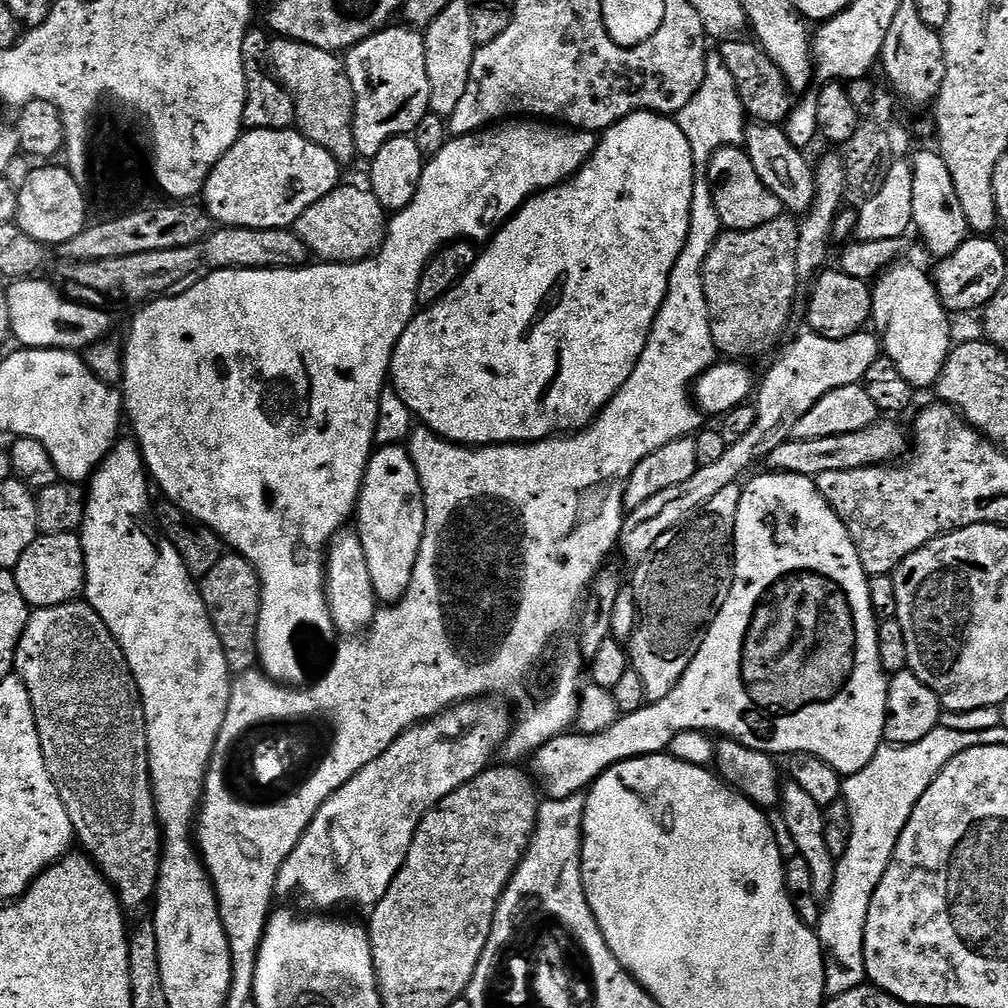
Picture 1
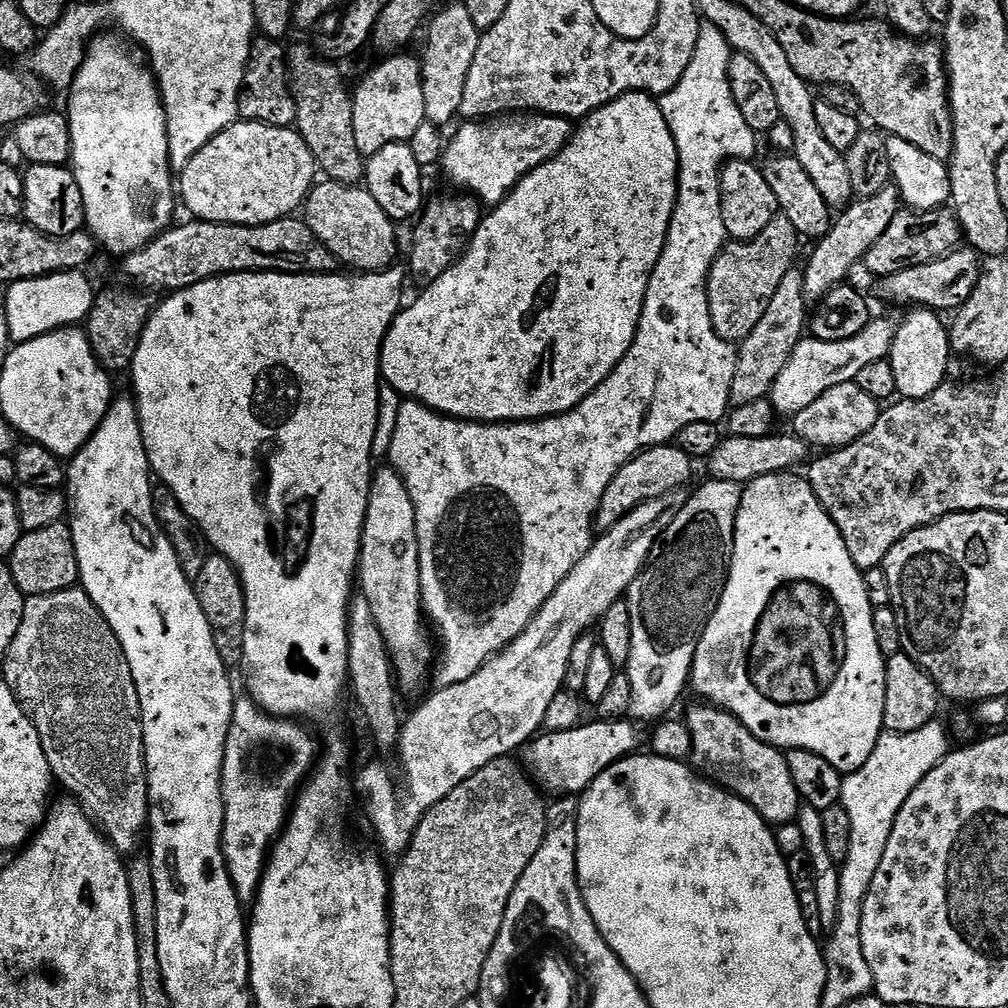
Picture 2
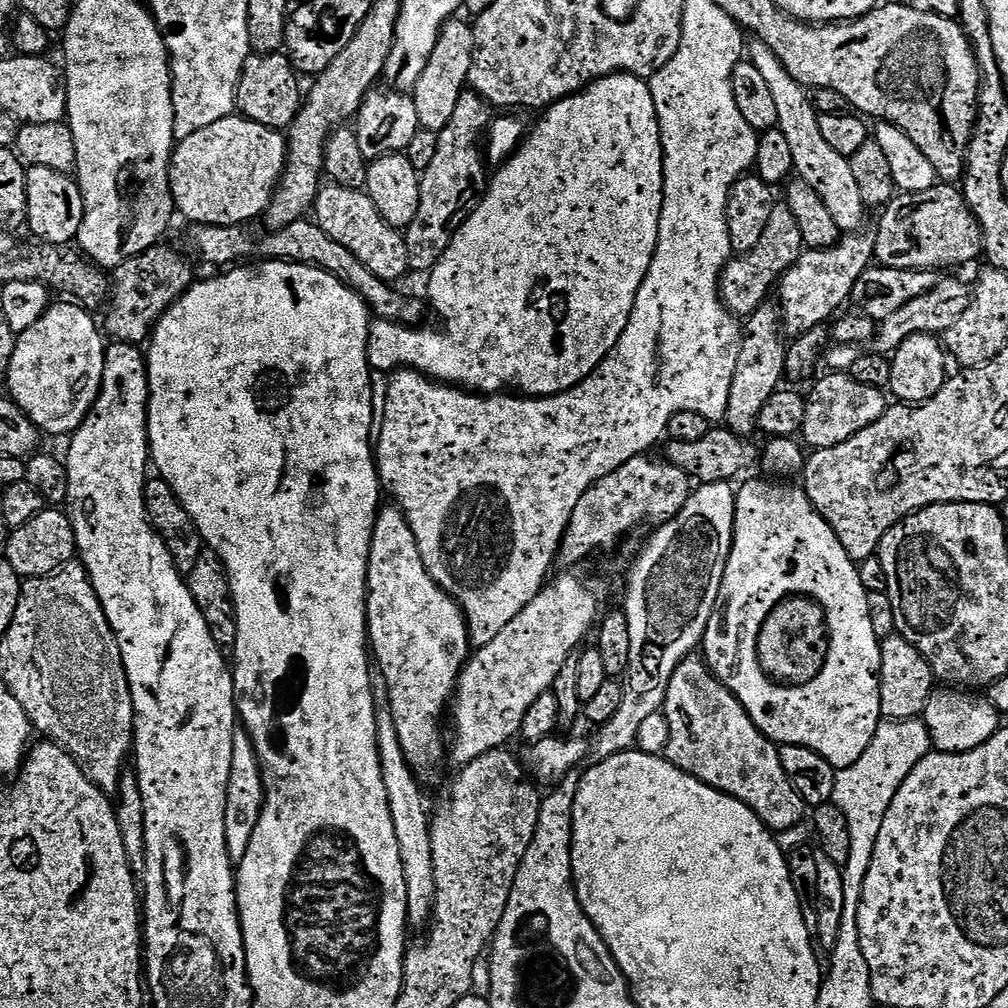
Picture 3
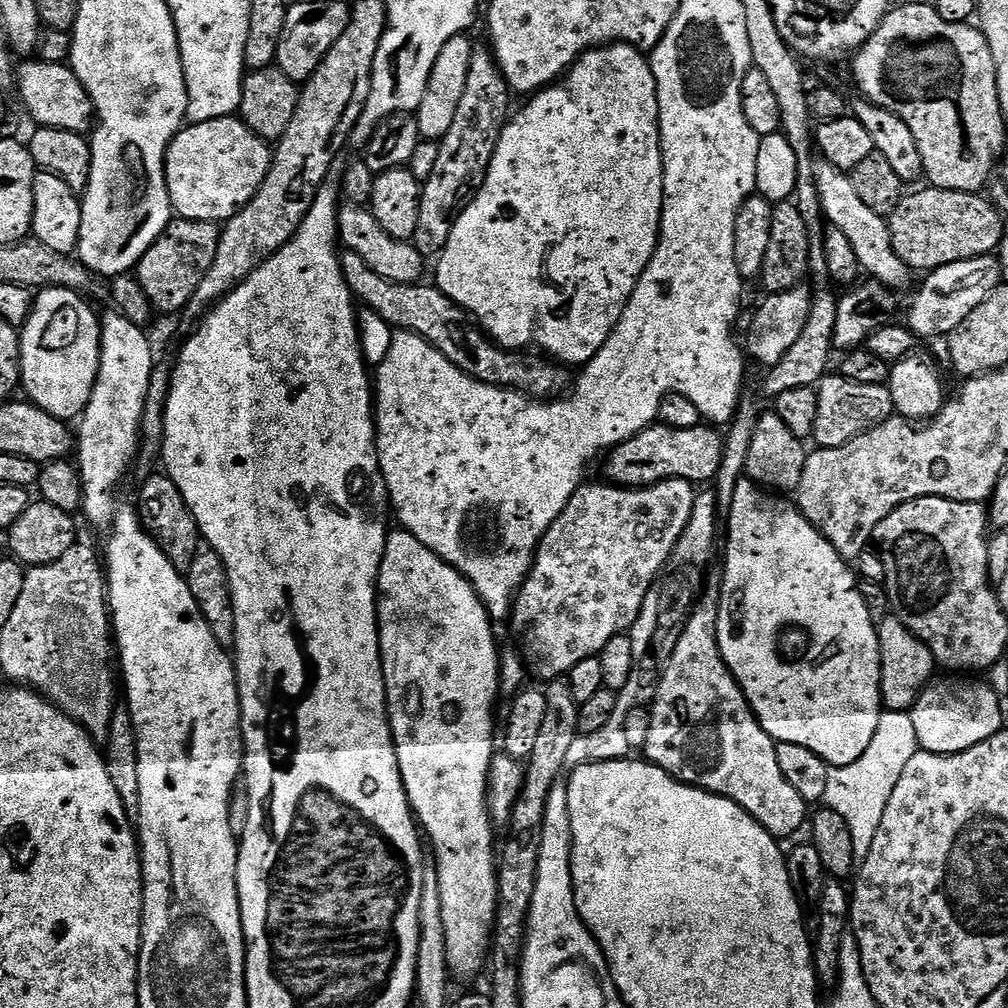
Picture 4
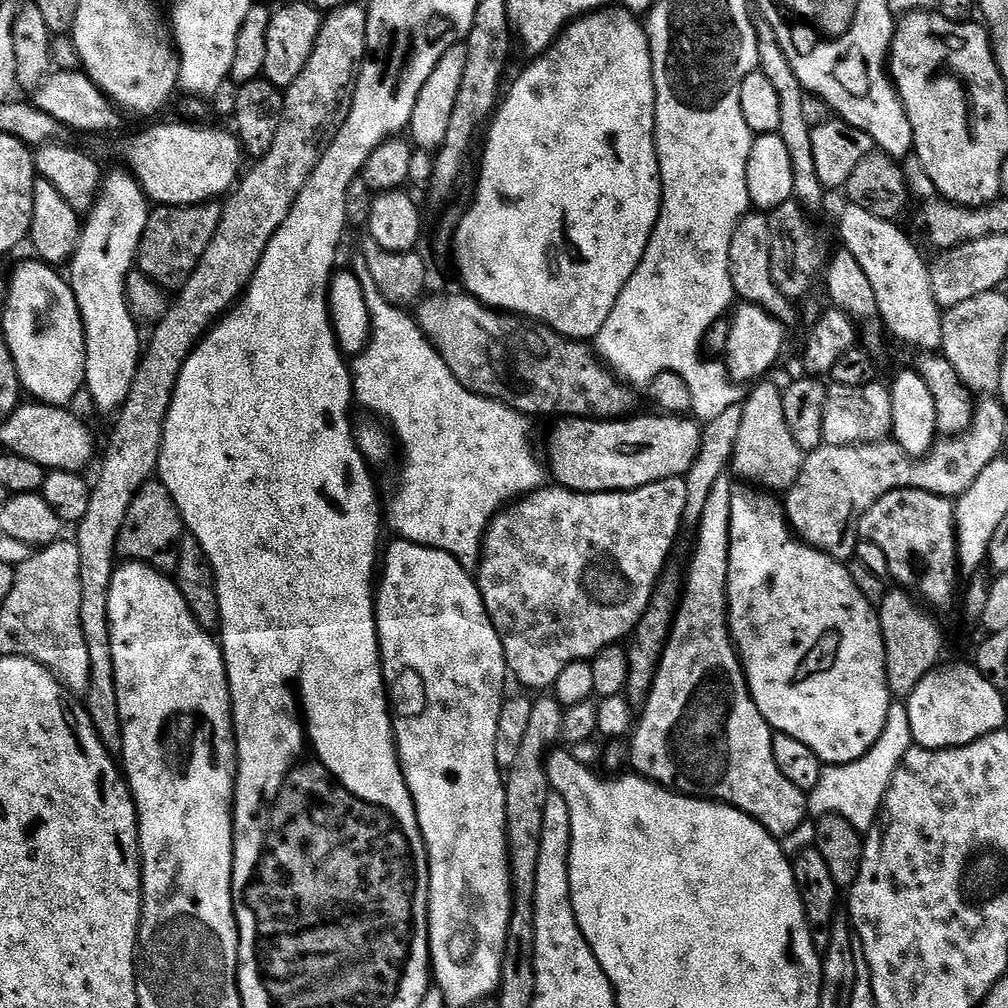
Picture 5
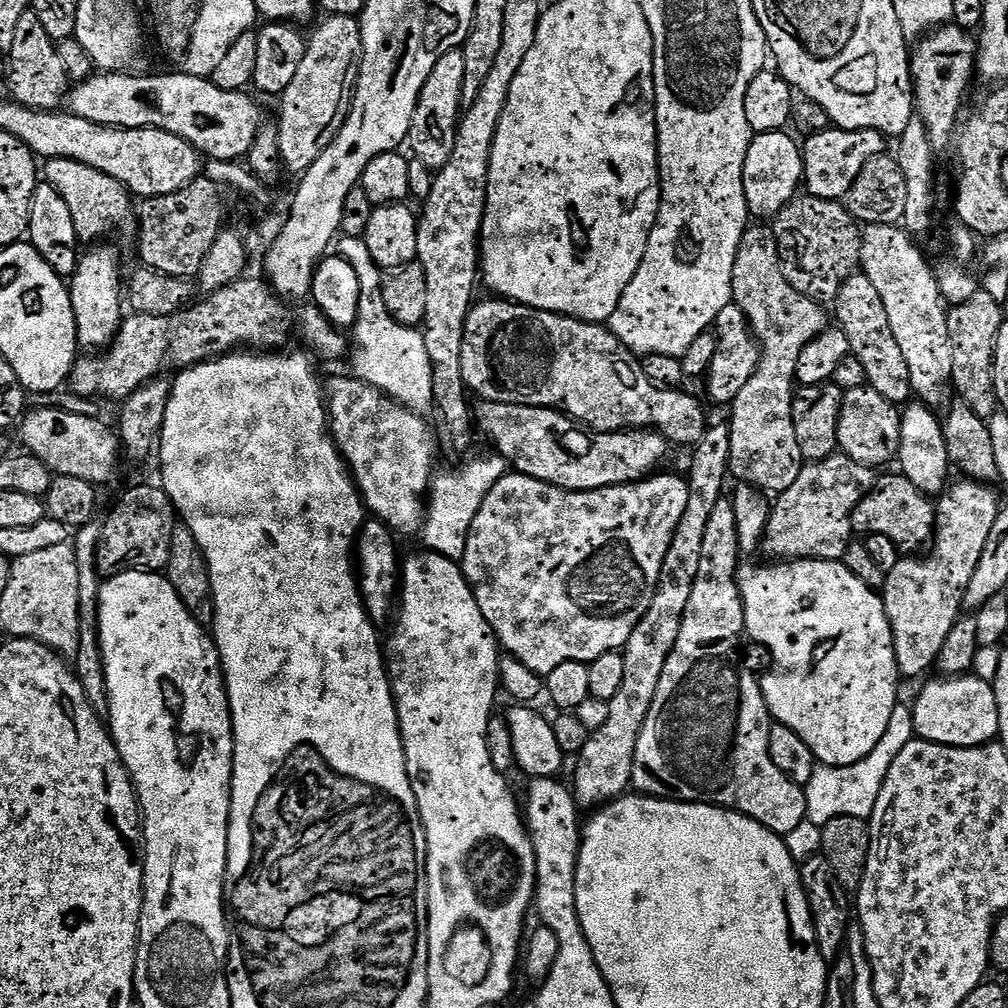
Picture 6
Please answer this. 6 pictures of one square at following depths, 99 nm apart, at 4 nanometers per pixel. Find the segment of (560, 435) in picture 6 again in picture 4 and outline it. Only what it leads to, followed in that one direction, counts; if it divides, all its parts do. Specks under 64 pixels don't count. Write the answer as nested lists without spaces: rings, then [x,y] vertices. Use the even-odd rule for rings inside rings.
[[[657,422],[611,449],[603,461],[604,472],[613,485],[621,488],[647,488],[664,480],[689,480],[694,486],[704,486],[700,484],[715,481],[722,466],[725,437],[715,431],[719,432],[712,426],[676,429]]]

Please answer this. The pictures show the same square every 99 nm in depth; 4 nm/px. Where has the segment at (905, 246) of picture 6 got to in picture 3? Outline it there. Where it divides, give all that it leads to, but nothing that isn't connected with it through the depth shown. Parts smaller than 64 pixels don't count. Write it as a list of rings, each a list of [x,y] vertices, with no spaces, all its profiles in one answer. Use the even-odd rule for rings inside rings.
[[[758,38],[747,45],[746,56],[754,66],[758,66],[762,78],[766,78],[766,83],[770,85],[770,94],[778,106],[778,130],[786,134],[786,143],[794,157],[795,175],[804,180],[806,186],[813,188],[818,193],[818,198],[822,198],[822,202],[826,202],[826,210],[830,210],[834,222],[838,222],[841,233],[859,233],[863,229],[860,227],[864,224],[866,209],[858,194],[854,170],[850,170],[849,157],[838,154],[838,150],[832,149],[826,138],[822,138],[821,115],[812,105],[809,89],[798,83],[784,69],[778,54],[774,54],[774,50],[770,50],[770,46],[766,46]]]

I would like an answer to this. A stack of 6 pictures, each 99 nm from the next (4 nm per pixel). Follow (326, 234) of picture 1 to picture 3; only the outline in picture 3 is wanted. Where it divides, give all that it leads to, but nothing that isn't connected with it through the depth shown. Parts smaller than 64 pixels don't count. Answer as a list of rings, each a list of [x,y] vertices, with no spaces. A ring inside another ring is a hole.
[[[329,183],[321,187],[316,195],[314,205],[314,219],[330,238],[342,242],[370,274],[374,274],[380,280],[397,282],[404,275],[409,275],[408,266],[408,241],[405,233],[399,228],[391,228],[378,214],[378,206],[368,196],[367,191],[354,188],[343,188],[341,184]]]

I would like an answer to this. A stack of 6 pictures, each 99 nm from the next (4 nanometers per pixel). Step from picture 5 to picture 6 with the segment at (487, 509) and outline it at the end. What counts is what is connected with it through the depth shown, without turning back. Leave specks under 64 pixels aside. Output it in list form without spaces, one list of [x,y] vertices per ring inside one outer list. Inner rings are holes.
[[[341,235],[338,254],[350,262],[350,266],[354,266],[354,274],[358,274],[358,318],[354,329],[356,340],[354,336],[354,347],[350,352],[351,375],[374,386],[379,392],[385,392],[391,400],[397,400],[413,412],[427,413],[426,410],[433,407],[434,382],[423,331],[402,326],[386,310],[386,298],[382,298],[382,269],[376,265],[374,258],[370,258],[370,250],[366,250],[364,239]],[[491,455],[480,456],[477,460],[464,464],[457,472],[444,472],[441,476],[439,473],[431,481],[422,529],[423,547],[427,551],[437,552],[457,562],[463,561],[466,540],[470,534],[470,526],[474,522],[474,514],[478,514],[486,494],[490,494],[492,487],[505,476],[510,468],[503,456]]]

